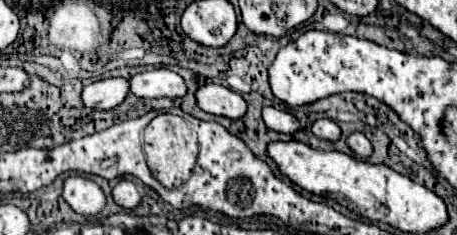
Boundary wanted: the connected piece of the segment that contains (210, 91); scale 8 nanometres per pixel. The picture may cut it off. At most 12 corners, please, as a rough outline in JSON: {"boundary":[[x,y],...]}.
{"boundary":[[203,85],[195,91],[205,113],[239,119],[247,103],[221,85]]}

